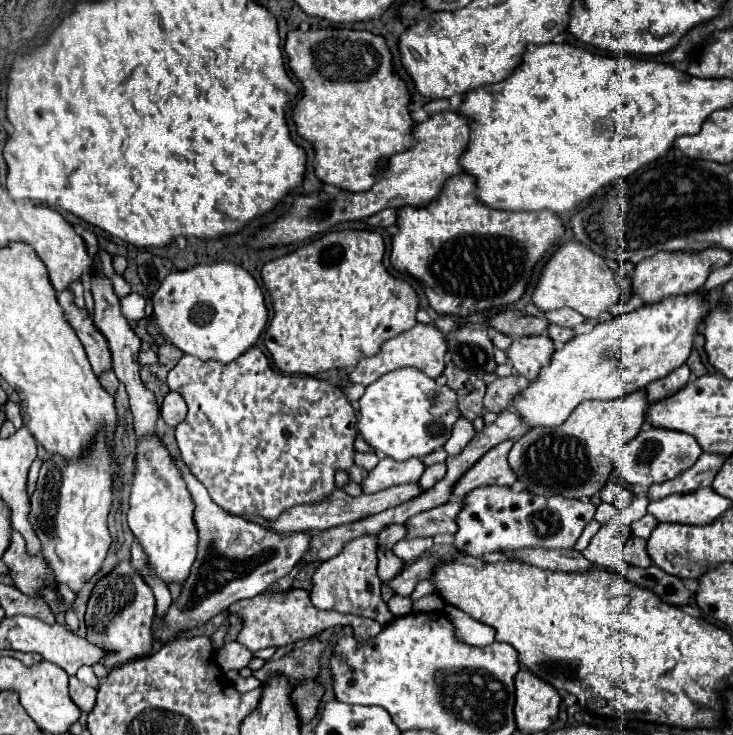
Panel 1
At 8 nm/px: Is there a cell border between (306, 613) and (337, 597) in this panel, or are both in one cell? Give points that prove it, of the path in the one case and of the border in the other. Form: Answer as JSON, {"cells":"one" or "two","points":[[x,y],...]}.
{"cells":"two","points":[[308,591],[311,603],[320,610],[363,616],[364,618],[379,622],[383,627]]}

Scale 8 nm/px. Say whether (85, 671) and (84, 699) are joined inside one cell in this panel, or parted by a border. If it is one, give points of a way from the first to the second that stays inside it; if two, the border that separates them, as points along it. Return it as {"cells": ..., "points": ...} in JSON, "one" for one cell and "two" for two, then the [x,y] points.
{"cells":"two","points":[[76,675],[76,678],[78,678],[80,682],[83,682],[84,684],[92,686],[92,688],[96,689]]}

